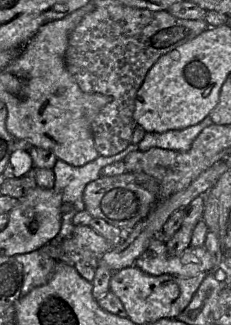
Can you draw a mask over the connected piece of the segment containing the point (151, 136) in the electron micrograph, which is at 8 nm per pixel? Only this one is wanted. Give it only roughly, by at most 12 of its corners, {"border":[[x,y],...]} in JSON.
{"border":[[207,116],[196,125],[164,133],[146,132],[139,150],[163,148],[188,151],[207,126]]}

